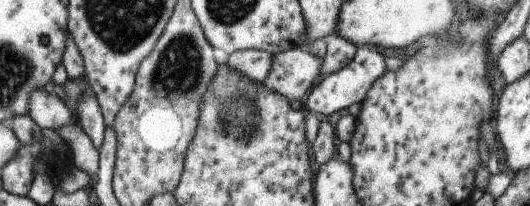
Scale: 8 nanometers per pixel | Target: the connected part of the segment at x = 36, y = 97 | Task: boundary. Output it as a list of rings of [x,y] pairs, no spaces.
[[[45,89],[32,91],[32,95],[28,95],[28,116],[40,128],[53,130],[72,125],[72,111]]]

